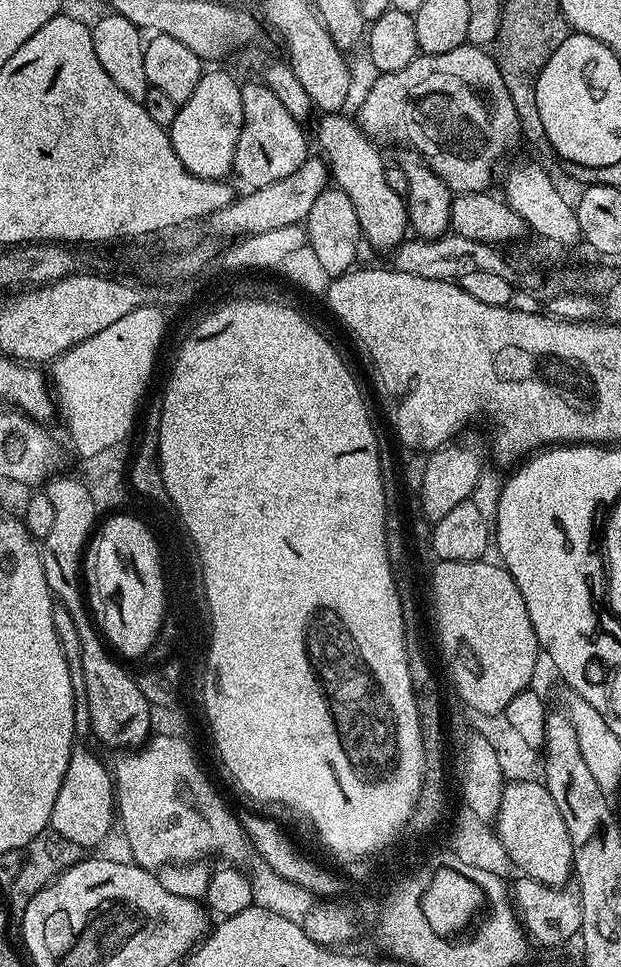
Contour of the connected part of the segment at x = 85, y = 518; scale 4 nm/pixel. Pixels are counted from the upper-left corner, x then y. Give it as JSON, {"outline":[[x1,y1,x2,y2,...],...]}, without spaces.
{"outline":[[64,475,51,477,44,486,44,493,54,509,54,521,48,536,42,539,40,549,48,588,55,599,66,606,70,616,76,616,76,602,86,602,82,584,80,588,80,560,95,531,98,509,83,479,77,475]]}

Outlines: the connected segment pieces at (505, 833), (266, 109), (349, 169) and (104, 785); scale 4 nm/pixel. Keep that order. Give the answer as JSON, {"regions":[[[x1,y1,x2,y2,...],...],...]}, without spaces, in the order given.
{"regions":[[[539,779,513,780,505,783,504,793,501,796,501,806,497,812,494,831,510,861,514,862,520,871,520,876,528,876,532,880,542,882,550,888,559,888,567,885,572,870,572,847,570,846,570,830,566,830,566,822,558,811,554,798,550,798,550,790]],[[255,82,245,83,241,87,242,94,242,126,238,134,238,146,234,150,234,158,232,159,232,170,235,179,240,179,242,183,248,184,249,189,261,188,262,186,270,186,270,182,282,182,282,178,286,178,290,174,294,174,294,170,298,170,298,166,302,166,304,160,309,159,308,144,310,148,310,140,304,137,301,121,293,120,292,115,286,110,286,106,282,106,282,102,278,102,278,98,264,84]],[[324,114,319,117,320,125,316,128,316,140,314,136,314,144,321,148,323,159,326,161,331,179,334,181,335,187,342,190,342,194,346,194,346,198,350,198,350,202,354,202,354,214,358,214,358,222,360,223,361,237,372,248,377,248,385,254,391,253,399,244,404,243,409,235,408,226,408,205,405,197,399,196,395,190,386,183,386,161,380,157,380,152,375,143,361,131,359,123,347,120,344,114]],[[81,746,73,747,72,753,70,754,70,762,66,766,66,774,62,778,62,786,58,786,58,798,54,798,54,810,52,811,52,823,50,825,51,831,62,834,64,838,70,838,70,842,79,844,81,849,88,850,92,848,95,844,100,844,108,836,108,831,111,830,112,824,114,828,114,821,118,816,118,805,116,802,116,793,114,791,114,777,110,771,109,765,106,763,103,764,94,753,91,752,88,748,80,748]]]}

